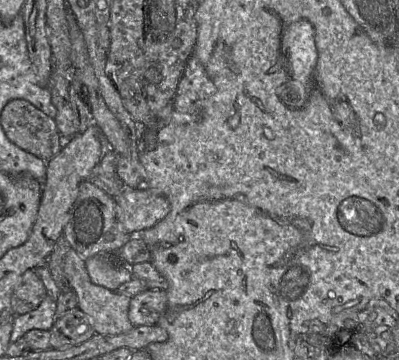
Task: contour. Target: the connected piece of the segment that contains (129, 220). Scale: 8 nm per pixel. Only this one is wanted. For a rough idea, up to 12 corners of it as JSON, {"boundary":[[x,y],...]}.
{"boundary":[[145,186],[113,198],[122,229],[133,236],[170,211],[167,198]]}

